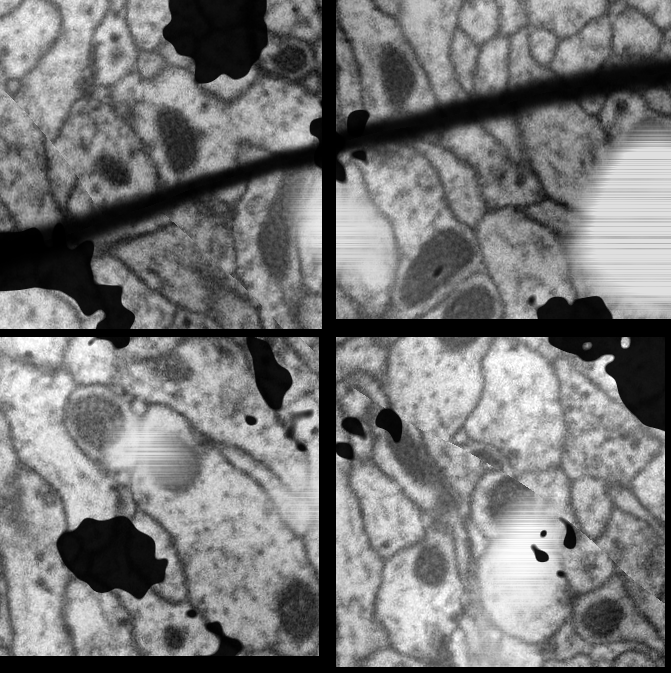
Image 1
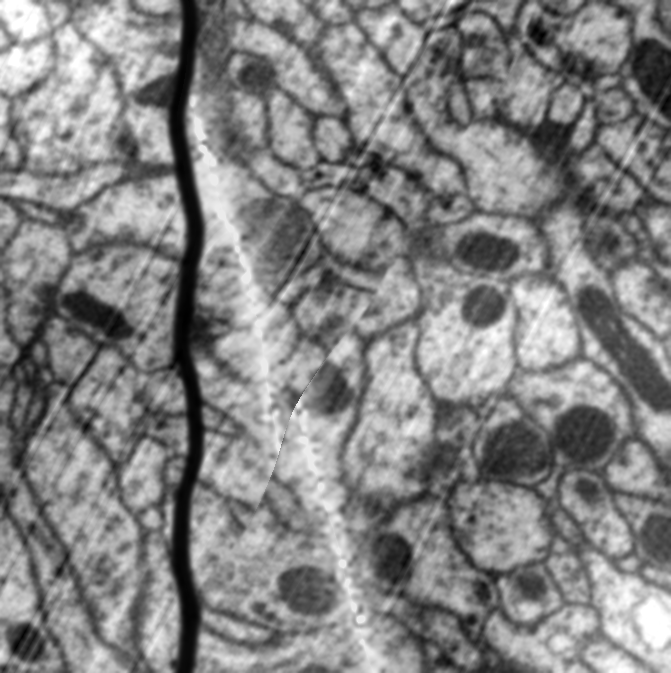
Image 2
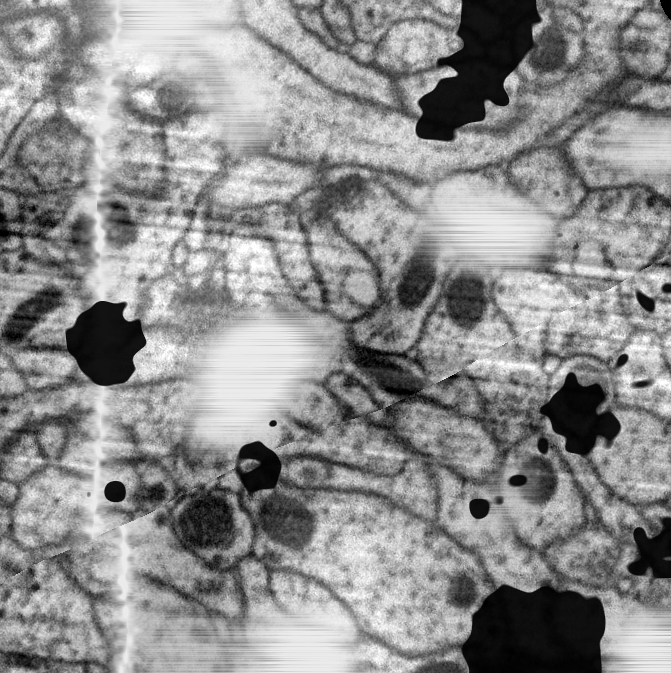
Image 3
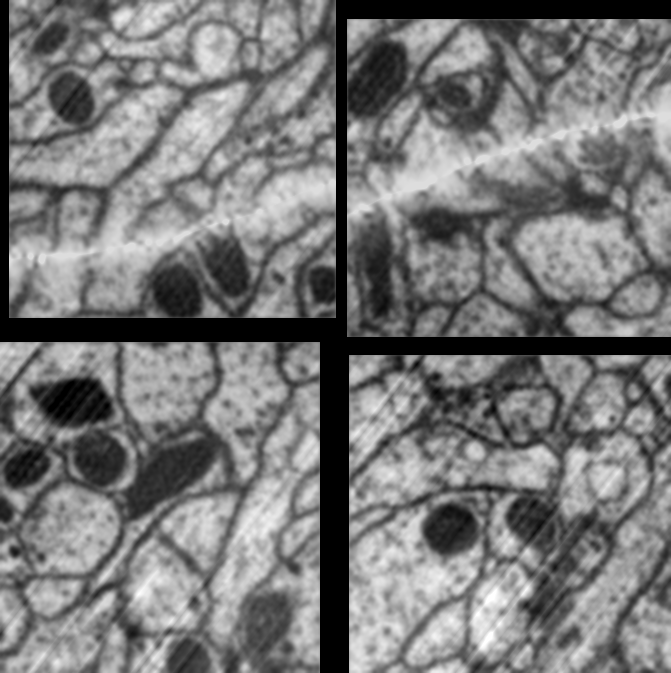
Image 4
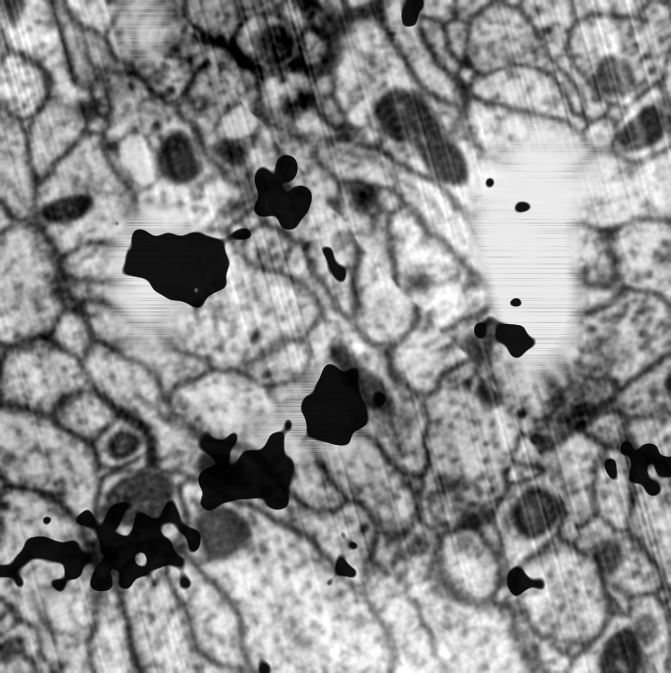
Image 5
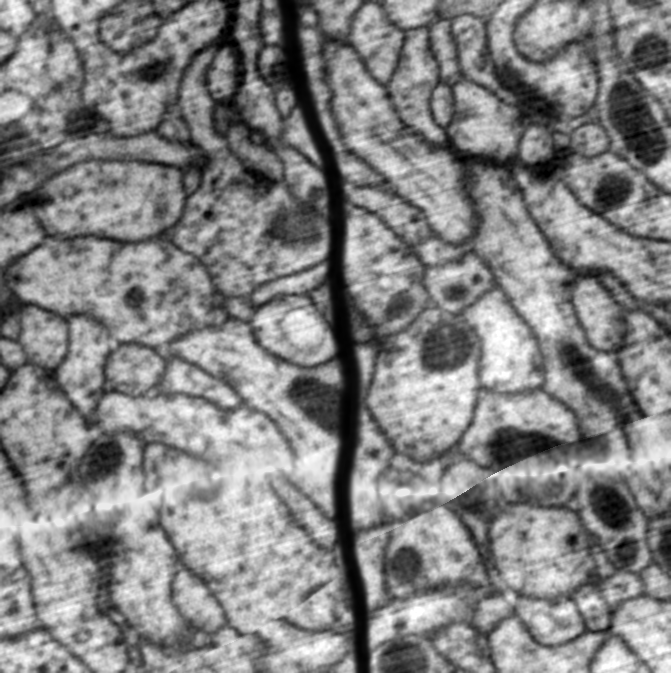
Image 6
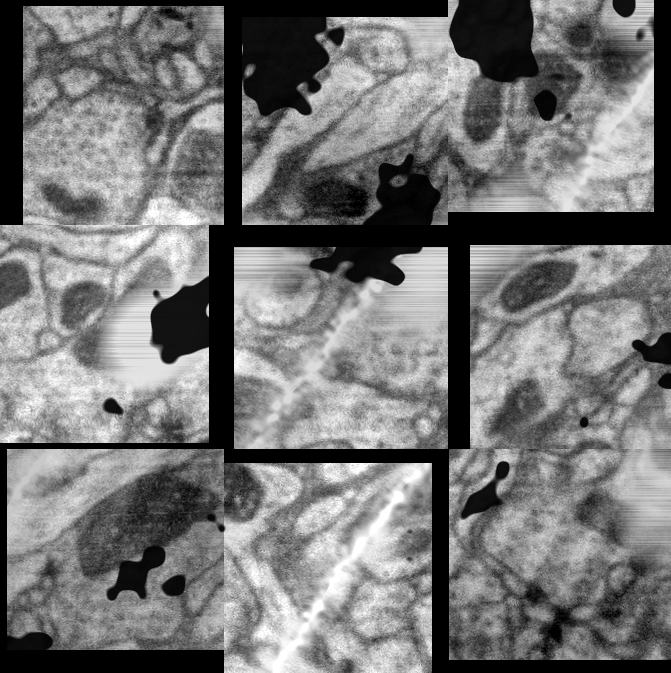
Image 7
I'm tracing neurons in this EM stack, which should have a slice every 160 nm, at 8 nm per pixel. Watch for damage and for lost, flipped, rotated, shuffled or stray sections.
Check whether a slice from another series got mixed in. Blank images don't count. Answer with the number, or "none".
7

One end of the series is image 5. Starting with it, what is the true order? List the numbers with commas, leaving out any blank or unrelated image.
5, 3, 1, 4, 6, 2

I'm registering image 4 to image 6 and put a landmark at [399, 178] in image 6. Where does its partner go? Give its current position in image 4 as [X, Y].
[275, 127]

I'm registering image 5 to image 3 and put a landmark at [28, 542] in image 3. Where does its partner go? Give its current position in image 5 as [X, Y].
[9, 416]

